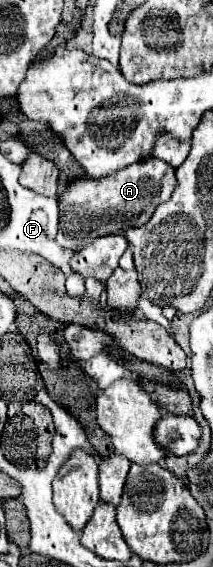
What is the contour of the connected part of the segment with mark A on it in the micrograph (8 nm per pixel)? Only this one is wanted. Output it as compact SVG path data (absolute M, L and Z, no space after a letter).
M146 159L146 161L138 161L132 167L120 169L118 173L110 173L110 177L102 177L102 179L92 179L92 177L76 177L72 179L66 189L58 195L58 203L60 203L60 229L56 235L56 241L60 245L68 245L70 239L84 239L84 241L92 241L96 237L102 235L116 235L128 227L136 227L136 225L146 225L146 221L150 221L154 209L162 203L168 201L172 195L172 189L176 185L176 173L174 167L170 167L168 163L160 161L160 159Z

